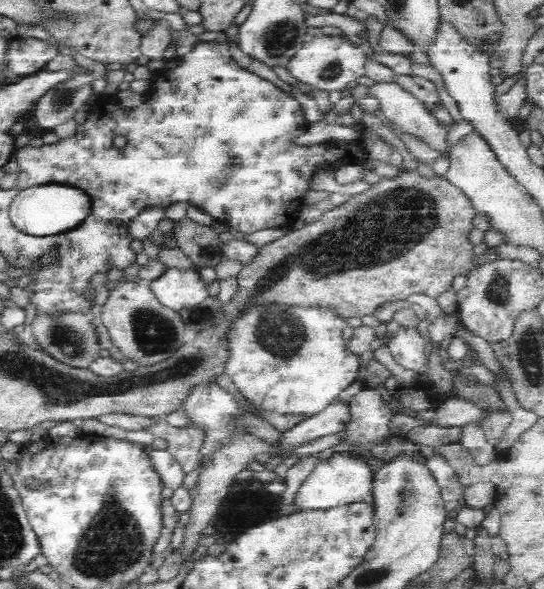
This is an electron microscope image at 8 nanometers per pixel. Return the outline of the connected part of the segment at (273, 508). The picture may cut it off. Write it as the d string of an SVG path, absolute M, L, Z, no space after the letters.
M246 478L246 483L233 483L230 492L222 499L222 508L217 511L212 522L217 529L215 536L221 542L231 543L249 528L255 528L255 526L261 526L279 518L287 518L293 514L300 514L295 510L293 502L291 506L281 504L281 495L268 493L263 484L265 483L259 481L258 478Z

